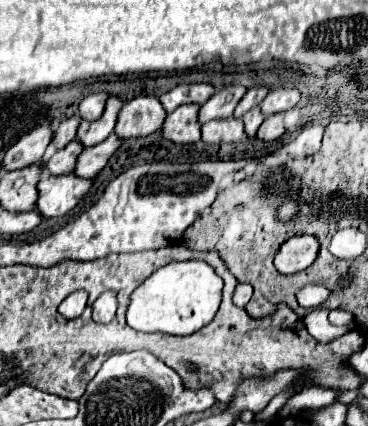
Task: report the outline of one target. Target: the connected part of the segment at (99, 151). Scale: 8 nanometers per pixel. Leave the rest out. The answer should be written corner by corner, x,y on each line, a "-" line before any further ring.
111,134
101,144
91,146
91,148
85,148
83,154
79,156
77,166
75,166
73,172
77,176
81,176
81,178
95,178
105,168
105,164
109,162
109,158
119,150
121,144
123,144
123,138

